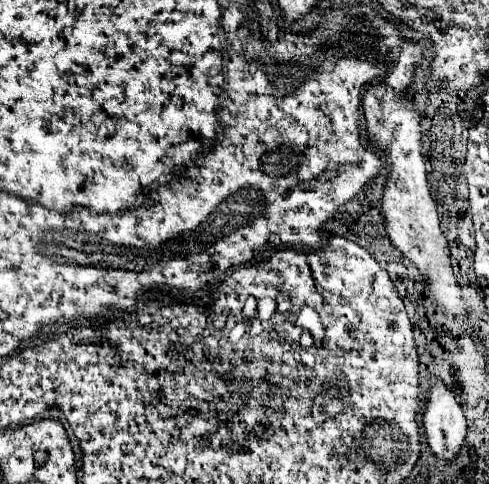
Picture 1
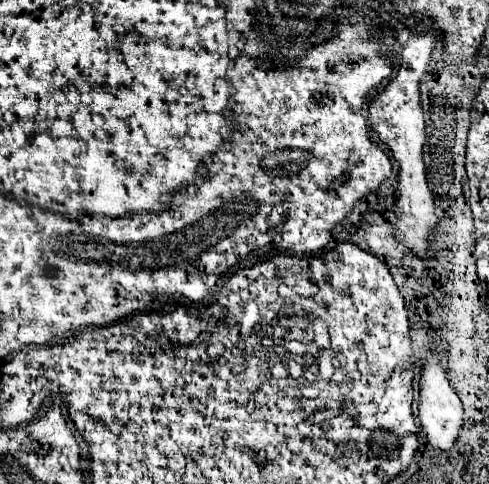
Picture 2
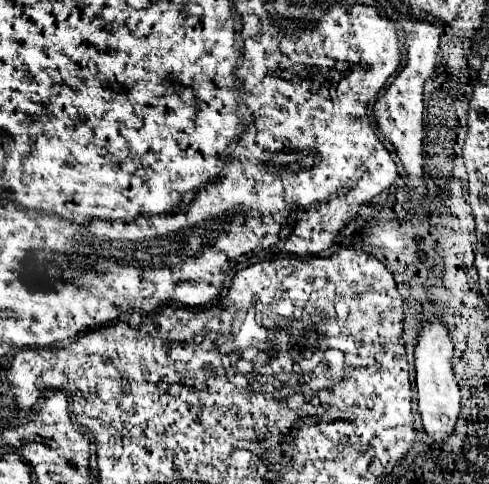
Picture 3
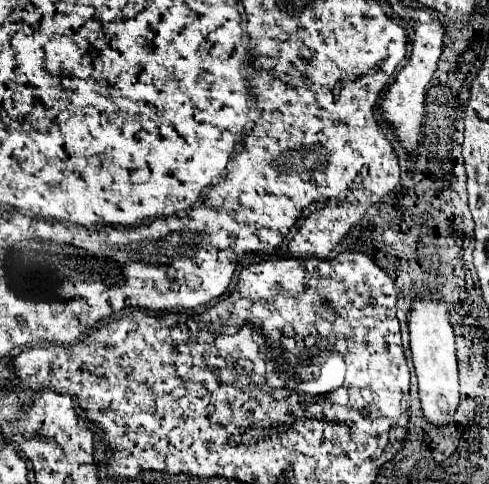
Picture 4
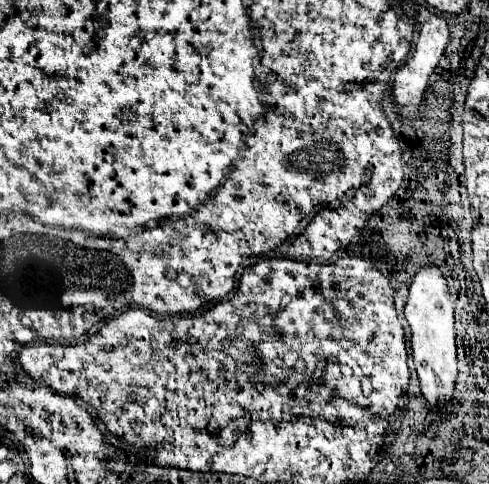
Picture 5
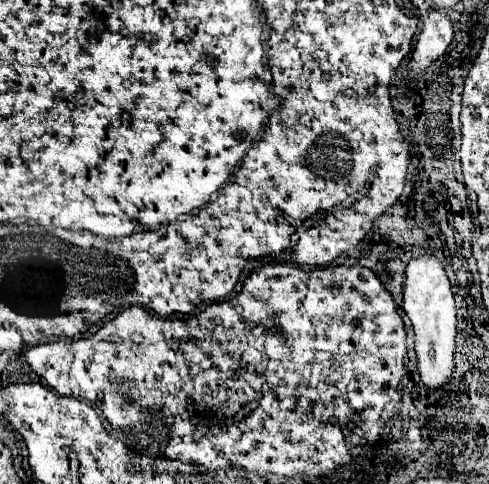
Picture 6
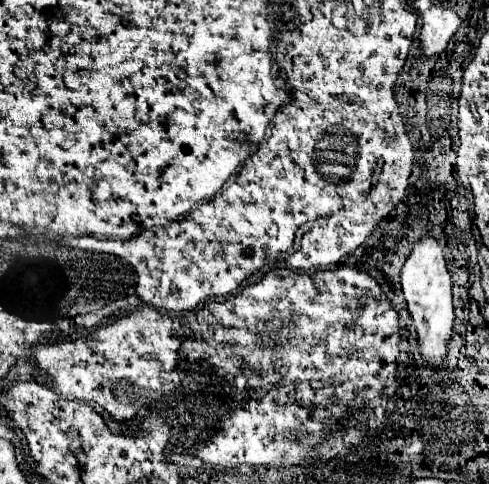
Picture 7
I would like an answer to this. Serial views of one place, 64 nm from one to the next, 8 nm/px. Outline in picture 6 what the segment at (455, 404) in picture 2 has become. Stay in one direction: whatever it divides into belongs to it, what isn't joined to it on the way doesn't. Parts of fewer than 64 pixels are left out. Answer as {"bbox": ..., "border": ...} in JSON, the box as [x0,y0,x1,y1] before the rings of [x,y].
{"bbox":[404,254,456,390],"border":[[[432,254],[414,258],[406,268],[404,312],[414,328],[414,350],[418,372],[428,390],[444,388],[454,372],[454,338],[456,338],[456,304],[450,282],[440,260]]]}

